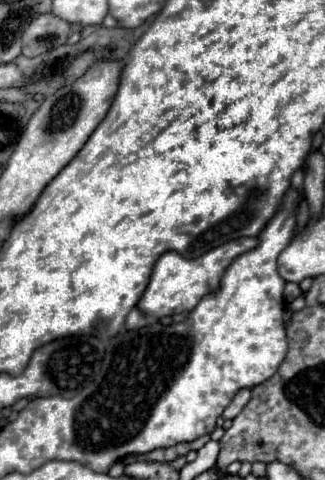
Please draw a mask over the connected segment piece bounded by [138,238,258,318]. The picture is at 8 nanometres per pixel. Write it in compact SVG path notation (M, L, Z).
M242 238L242 240L230 240L194 260L186 260L176 252L162 254L154 266L150 284L148 284L146 292L142 294L138 308L144 314L154 314L158 318L170 316L170 314L180 314L180 312L192 312L204 296L218 292L220 280L222 280L220 276L222 276L222 272L226 272L226 268L232 264L232 260L238 258L242 252L250 252L250 248L256 248L256 246L258 246L258 238Z

